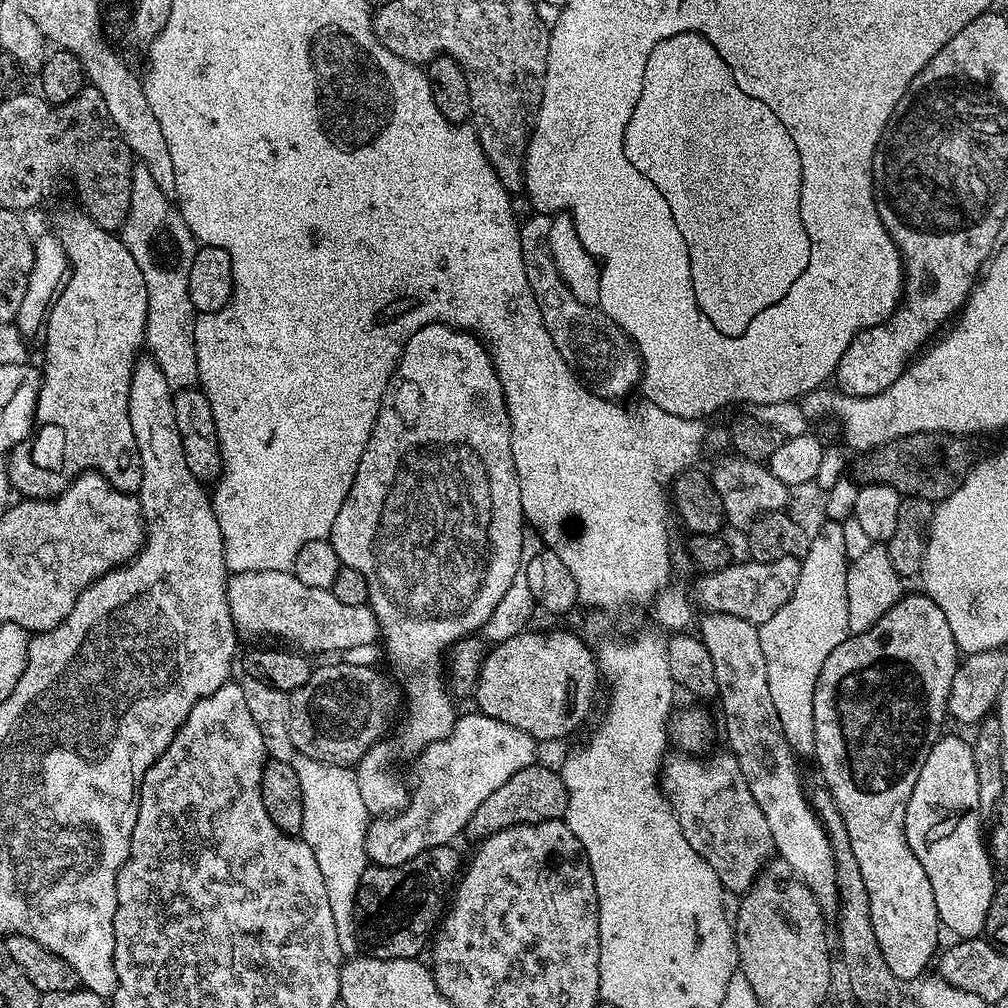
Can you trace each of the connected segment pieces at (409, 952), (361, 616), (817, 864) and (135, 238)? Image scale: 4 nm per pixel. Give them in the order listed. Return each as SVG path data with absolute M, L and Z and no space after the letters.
M452 844L434 846L397 868L366 869L356 895L356 936L363 947L368 947L367 955L383 960L415 960L421 955L462 872L460 856L454 849Z
M291 571L237 572L228 578L228 605L237 633L273 636L273 641L295 646L305 653L352 652L377 643L380 627L367 604L346 606L327 588L298 582Z
M708 612L699 617L700 641L710 650L714 661L714 674L718 682L716 696L724 711L724 732L728 735L727 751L738 758L746 786L754 794L766 822L770 826L772 847L794 870L798 879L814 894L825 917L837 915L840 907L840 891L836 881L834 850L830 838L812 809L809 793L804 792L800 781L798 757L786 742L782 722L778 722L778 710L774 710L774 698L770 698L770 682L766 678L766 654L762 654L760 629L734 614Z
M137 163L132 170L132 193L130 194L130 214L126 218L122 229L122 239L126 250L134 254L134 262L138 262L138 270L146 278L146 294L148 295L148 317L144 338L147 347L152 347L151 359L166 374L166 382L174 390L197 387L200 375L198 374L198 354L194 346L194 326L198 315L190 302L188 289L188 275L190 266L194 262L194 254L198 241L193 236L190 226L182 218L179 207L170 199L169 193L160 189L158 182L154 182L154 174L144 164Z

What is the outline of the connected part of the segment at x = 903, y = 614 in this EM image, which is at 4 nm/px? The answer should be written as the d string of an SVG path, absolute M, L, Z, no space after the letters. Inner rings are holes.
M904 594L901 595L897 604L890 606L890 610L882 614L882 618L878 618L878 622L874 622L870 630L857 636L849 635L848 639L842 642L842 646L838 646L830 653L818 674L818 682L814 686L814 761L816 760L817 766L820 767L820 776L824 779L821 780L823 787L827 788L828 793L834 798L842 814L842 822L846 822L846 834L850 834L850 846L854 849L854 858L858 858L858 870L862 870L862 882L866 882L866 894L870 902L870 922L874 922L874 935L878 937L878 946L882 946L882 958L886 958L886 966L890 966L890 970L901 982L916 979L919 981L929 971L927 970L928 963L931 960L933 963L941 947L942 925L934 890L931 889L926 870L918 862L914 850L910 850L904 827L906 826L906 806L910 794L914 794L914 782L918 782L918 774L926 762L926 754L930 754L930 750L942 735L940 727L943 726L948 716L950 686L954 682L956 667L961 659L962 653L954 642L954 634L950 634L946 614L942 614L940 607L930 597L923 594L917 594L917 596Z

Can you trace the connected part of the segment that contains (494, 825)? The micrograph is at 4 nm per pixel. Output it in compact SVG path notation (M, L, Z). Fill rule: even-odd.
M537 762L518 770L514 778L502 782L502 786L498 786L498 790L494 790L494 794L490 794L490 798L486 798L486 802L482 802L474 814L470 814L466 836L475 842L483 842L507 828L564 820L567 814L566 782L555 767L547 768L543 762Z

